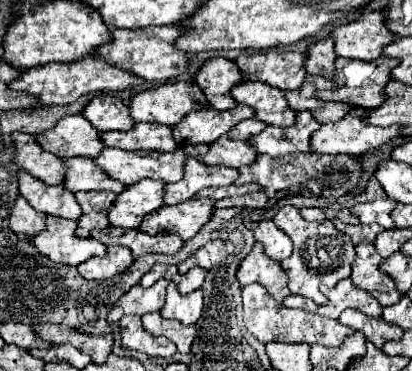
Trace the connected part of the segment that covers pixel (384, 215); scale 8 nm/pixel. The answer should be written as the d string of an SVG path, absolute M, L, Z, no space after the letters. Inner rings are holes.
M377 198L373 202L367 204L359 204L355 206L351 212L353 216L357 216L361 220L361 224L381 224L383 228L391 230L395 228L393 220L391 220L391 210L395 208L395 202L389 198Z

